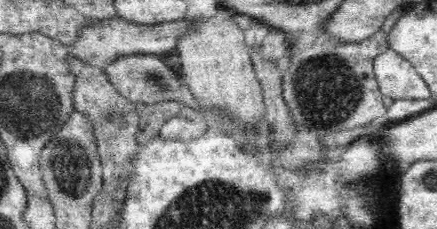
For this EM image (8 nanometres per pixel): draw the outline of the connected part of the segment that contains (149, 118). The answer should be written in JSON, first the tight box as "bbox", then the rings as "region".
{"bbox":[135,100,198,147],"region":[[[166,100],[154,104],[135,104],[135,110],[139,114],[138,145],[140,147],[149,146],[158,136],[162,126],[174,118],[181,116],[190,120],[198,119],[194,107],[190,107],[180,101]]]}

